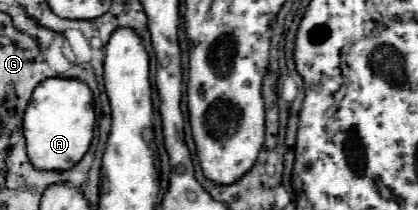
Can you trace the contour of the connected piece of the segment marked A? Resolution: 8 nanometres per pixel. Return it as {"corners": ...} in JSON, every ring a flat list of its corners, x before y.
{"corners":[[62,77,42,81,34,89,24,115,24,137,30,163,40,171,72,169,90,147,94,137,94,123,96,115,92,107,92,93,86,83]]}

